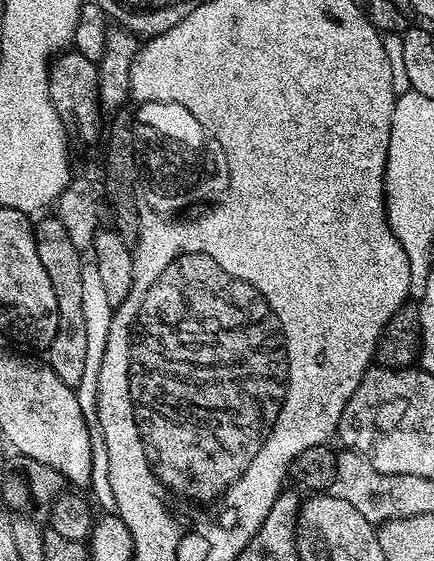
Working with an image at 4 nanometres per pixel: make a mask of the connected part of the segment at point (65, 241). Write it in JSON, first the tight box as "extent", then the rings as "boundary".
{"extent":[34,213,86,389],"boundary":[[[47,213],[42,216],[43,220],[34,224],[35,240],[37,241],[37,253],[41,257],[41,263],[45,265],[45,273],[49,273],[49,281],[53,285],[53,293],[57,293],[57,311],[59,313],[59,332],[53,337],[53,341],[45,348],[46,366],[53,369],[53,373],[57,373],[57,377],[61,377],[61,381],[65,381],[65,385],[69,385],[75,389],[81,381],[82,373],[85,371],[85,355],[86,355],[86,337],[85,337],[85,318],[84,318],[84,302],[81,301],[81,275],[85,264],[84,257],[80,248],[73,245],[73,241],[69,241],[69,233],[65,233],[65,225],[61,225],[59,216],[54,213]]]}

